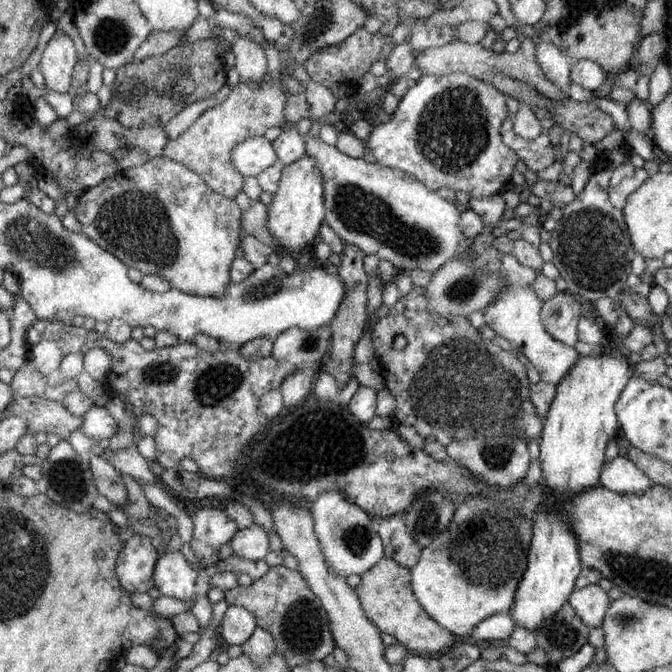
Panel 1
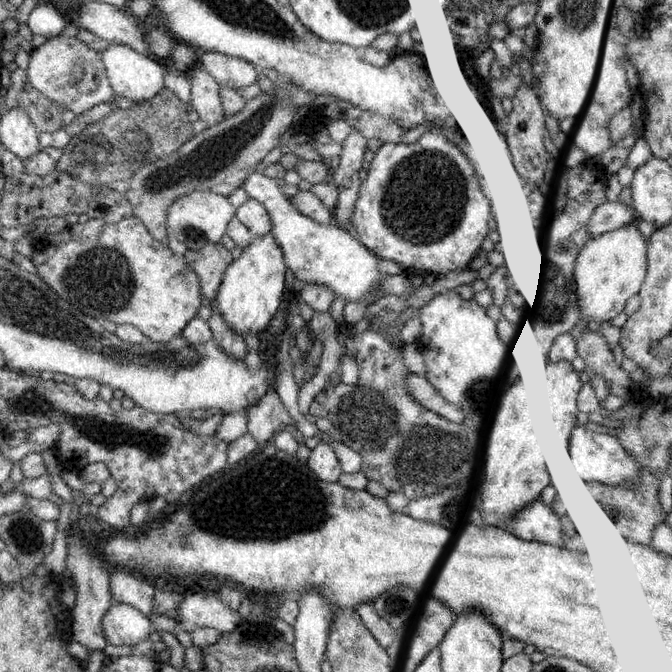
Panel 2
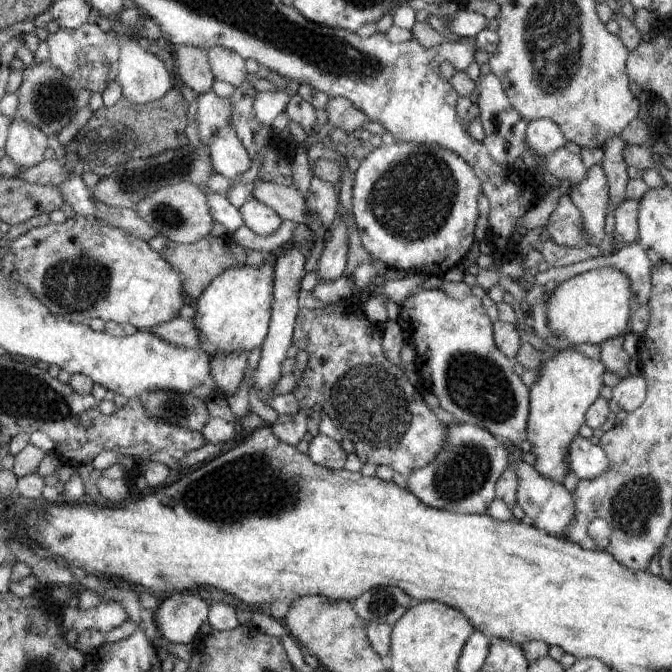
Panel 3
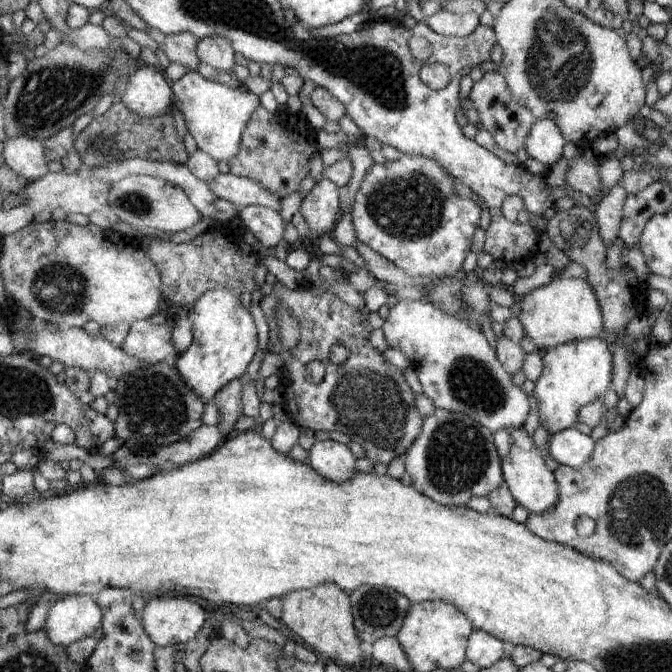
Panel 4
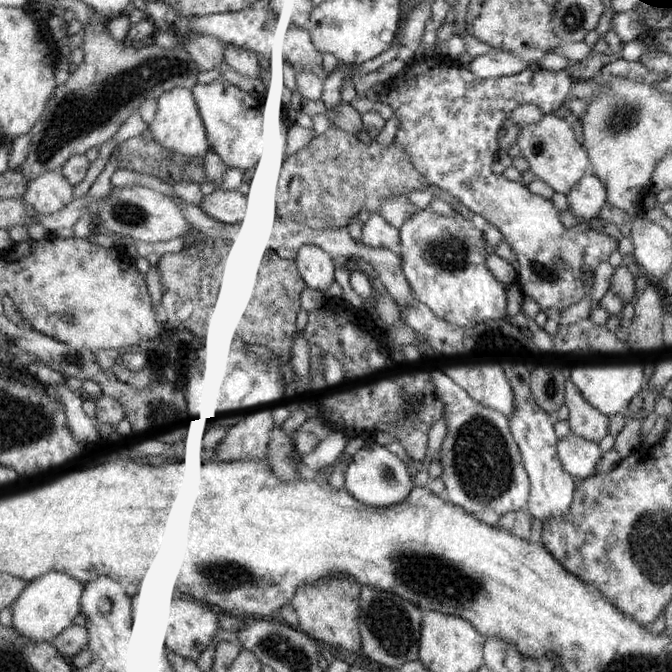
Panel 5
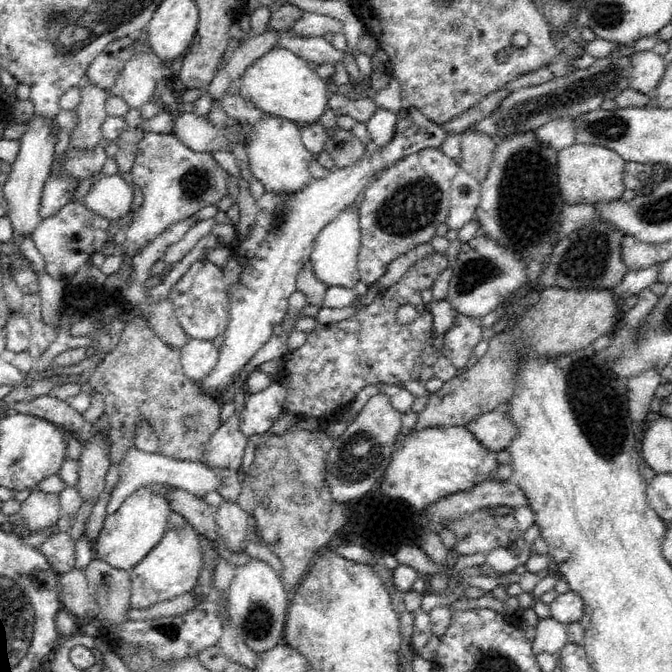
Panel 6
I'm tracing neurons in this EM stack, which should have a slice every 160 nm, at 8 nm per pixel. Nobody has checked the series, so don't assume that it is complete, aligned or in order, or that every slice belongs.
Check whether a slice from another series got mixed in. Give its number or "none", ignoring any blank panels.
none

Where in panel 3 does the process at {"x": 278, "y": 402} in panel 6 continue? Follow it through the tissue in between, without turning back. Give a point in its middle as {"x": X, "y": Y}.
{"x": 260, "y": 218}

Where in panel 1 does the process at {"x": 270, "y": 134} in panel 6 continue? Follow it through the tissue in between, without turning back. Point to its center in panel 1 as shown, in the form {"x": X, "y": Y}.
{"x": 657, "y": 215}

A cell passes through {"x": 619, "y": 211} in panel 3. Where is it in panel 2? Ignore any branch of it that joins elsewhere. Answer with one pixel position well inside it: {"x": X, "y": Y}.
{"x": 611, "y": 215}

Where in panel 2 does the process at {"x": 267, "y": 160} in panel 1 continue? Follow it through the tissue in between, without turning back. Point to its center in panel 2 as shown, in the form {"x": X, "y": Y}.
{"x": 201, "y": 218}

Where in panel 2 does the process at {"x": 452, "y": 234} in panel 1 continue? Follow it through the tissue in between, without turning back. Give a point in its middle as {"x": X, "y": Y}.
{"x": 325, "y": 254}

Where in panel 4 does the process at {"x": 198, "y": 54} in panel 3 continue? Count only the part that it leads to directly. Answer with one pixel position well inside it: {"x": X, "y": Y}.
{"x": 180, "y": 47}

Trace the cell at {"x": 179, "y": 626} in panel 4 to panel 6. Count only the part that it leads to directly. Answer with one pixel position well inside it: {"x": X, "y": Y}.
{"x": 669, "y": 444}

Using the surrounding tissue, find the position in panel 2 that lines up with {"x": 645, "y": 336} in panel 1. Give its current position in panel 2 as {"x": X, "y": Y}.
{"x": 599, "y": 385}

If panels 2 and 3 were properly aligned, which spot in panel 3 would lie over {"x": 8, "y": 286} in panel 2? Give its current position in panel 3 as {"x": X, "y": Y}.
{"x": 6, "y": 283}

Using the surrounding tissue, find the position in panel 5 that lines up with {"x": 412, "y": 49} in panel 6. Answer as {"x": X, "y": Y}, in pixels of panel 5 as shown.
{"x": 617, "y": 504}

